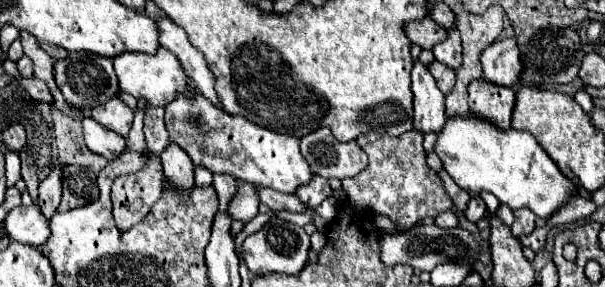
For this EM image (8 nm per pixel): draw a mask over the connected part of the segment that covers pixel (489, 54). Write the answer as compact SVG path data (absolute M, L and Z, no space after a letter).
M506 38L490 44L482 52L482 66L484 66L484 78L494 84L506 84L510 88L520 84L522 76L522 60L520 50L516 44L516 38Z

